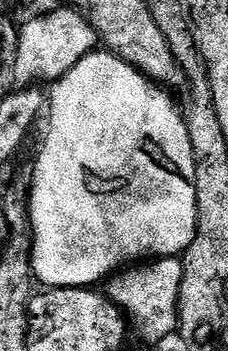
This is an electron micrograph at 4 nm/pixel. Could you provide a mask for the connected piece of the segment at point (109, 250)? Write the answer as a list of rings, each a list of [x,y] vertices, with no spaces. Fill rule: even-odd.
[[[108,51],[88,53],[67,75],[52,82],[47,97],[47,121],[49,130],[37,157],[37,166],[31,172],[29,186],[29,222],[33,224],[33,275],[42,286],[51,289],[84,289],[104,282],[110,275],[130,263],[141,263],[146,259],[177,257],[195,239],[197,230],[197,204],[195,203],[195,159],[191,151],[191,139],[187,135],[182,110],[164,93],[158,82],[150,81],[135,67],[128,65]]]

